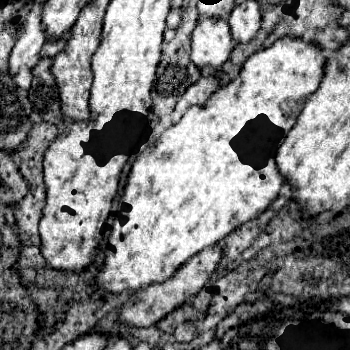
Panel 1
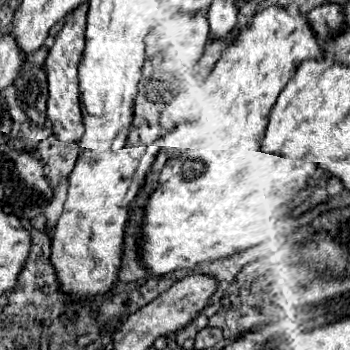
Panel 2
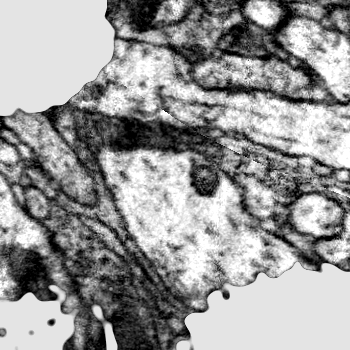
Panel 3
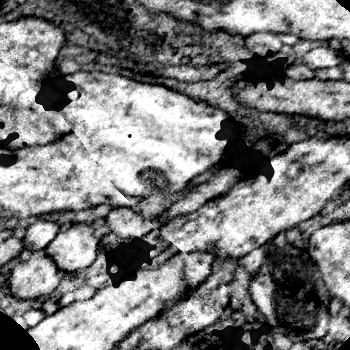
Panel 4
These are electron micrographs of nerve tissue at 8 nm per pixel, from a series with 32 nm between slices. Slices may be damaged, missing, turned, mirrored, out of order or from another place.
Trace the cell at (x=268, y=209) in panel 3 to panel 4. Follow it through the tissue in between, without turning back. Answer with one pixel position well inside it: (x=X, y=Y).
(x=124, y=222)

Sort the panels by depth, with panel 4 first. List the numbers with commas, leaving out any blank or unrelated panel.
4, 3, 2, 1

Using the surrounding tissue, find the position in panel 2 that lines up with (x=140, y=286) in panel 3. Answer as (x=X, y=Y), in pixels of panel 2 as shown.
(x=299, y=218)

